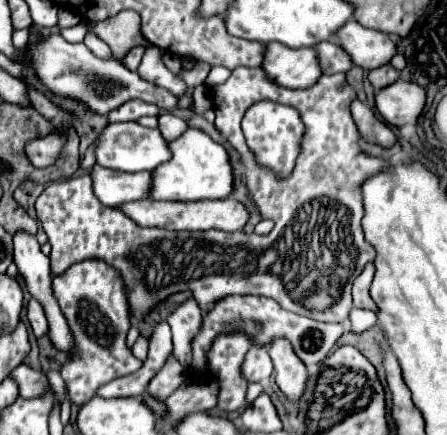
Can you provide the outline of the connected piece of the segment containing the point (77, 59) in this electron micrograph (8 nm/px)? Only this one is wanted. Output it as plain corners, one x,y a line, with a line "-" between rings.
51,34
51,36
43,38
35,46
35,52
29,52
29,56
33,60
33,68
35,68
37,76
41,78
41,82
51,92
55,92
59,96
81,100
81,102
85,102
97,114
105,116
111,110
119,108
121,104
125,104
127,100
133,100
133,98
157,104
161,110
169,110
169,112
179,108
177,106
179,98
173,96
171,92
165,92
165,88
145,82
143,78
137,76
137,72
127,70
115,58
111,58
111,60
95,58
87,50
85,44
69,44
69,42
63,40
61,34

